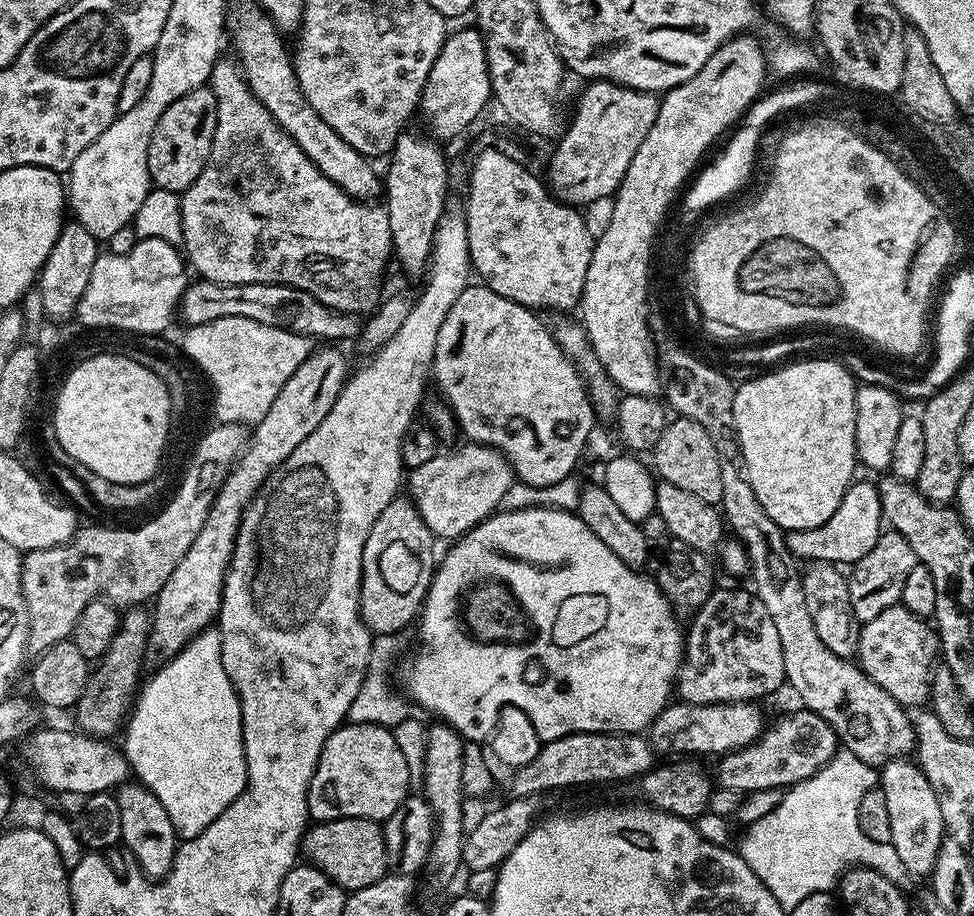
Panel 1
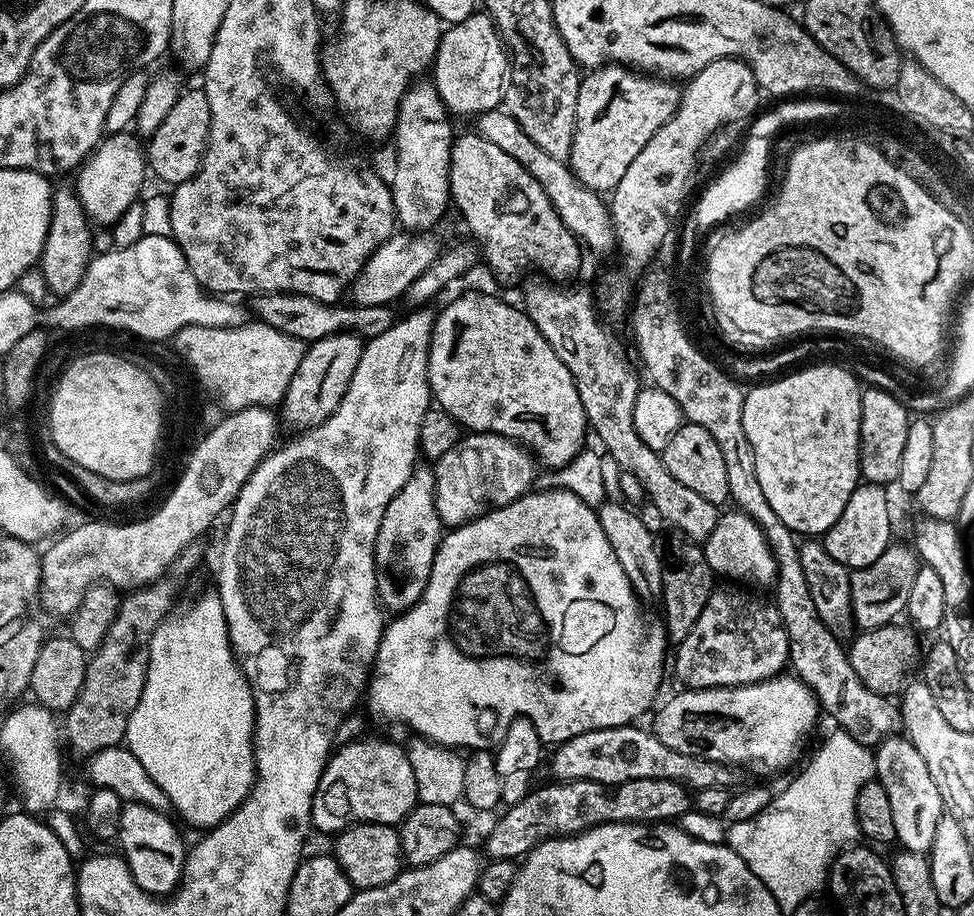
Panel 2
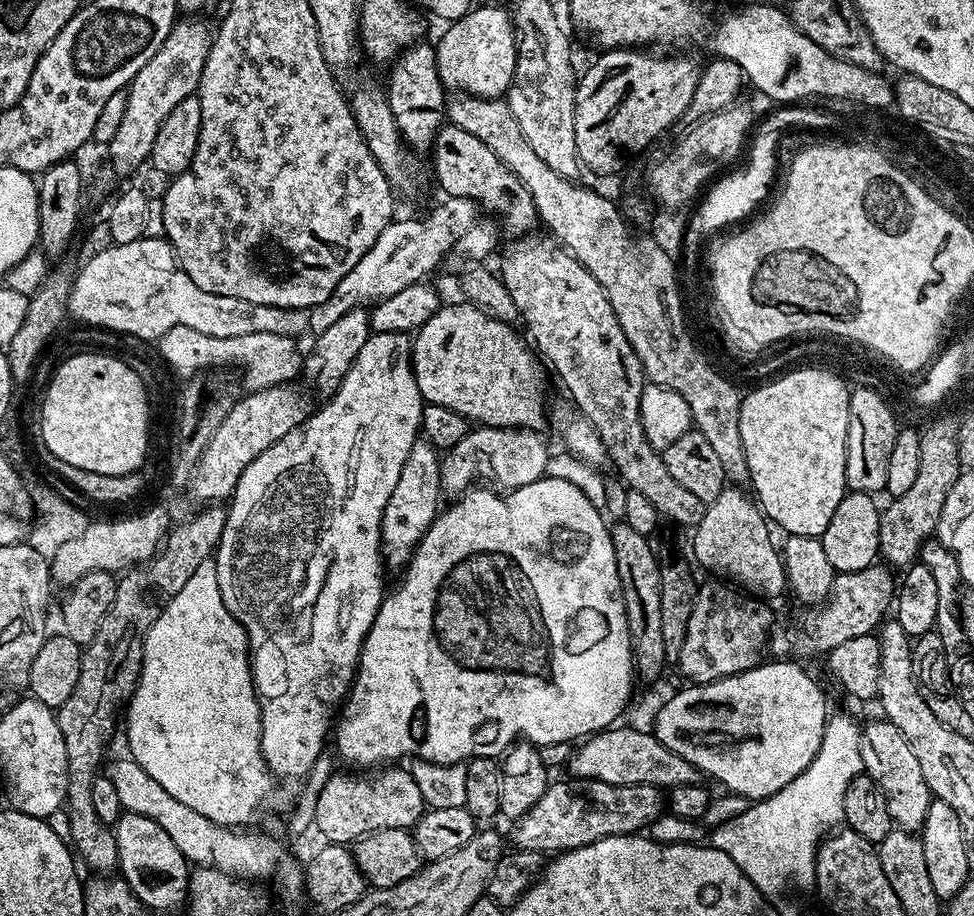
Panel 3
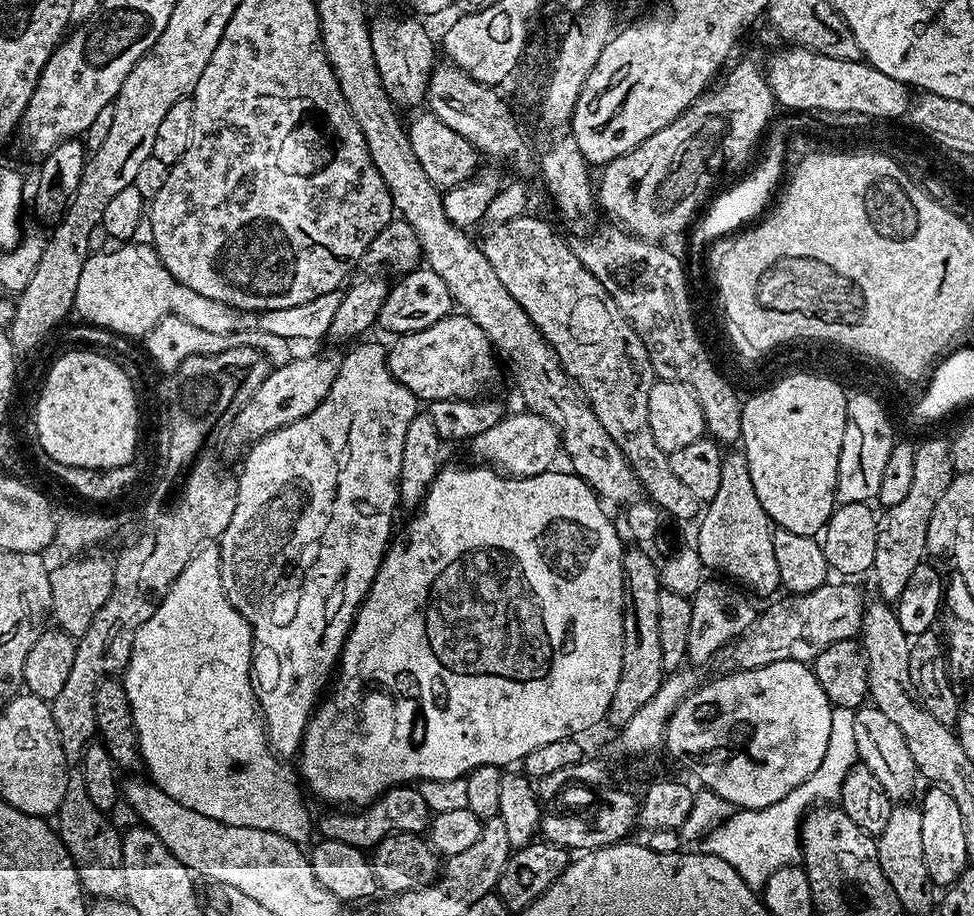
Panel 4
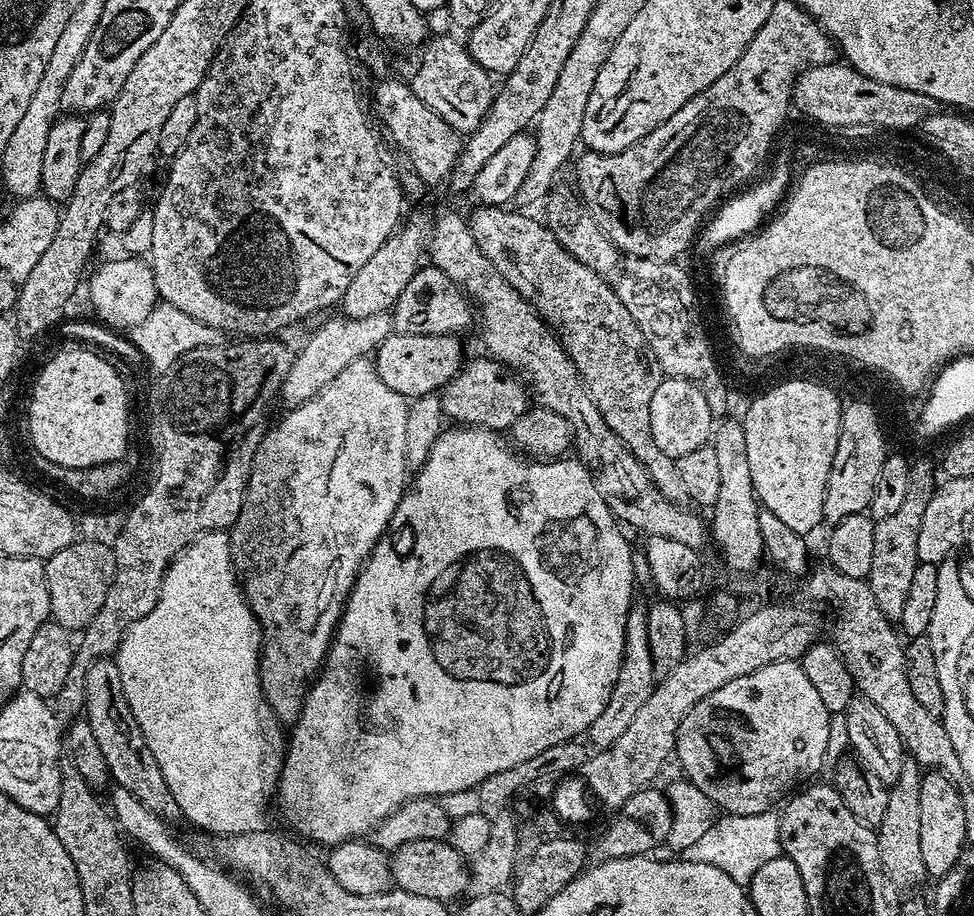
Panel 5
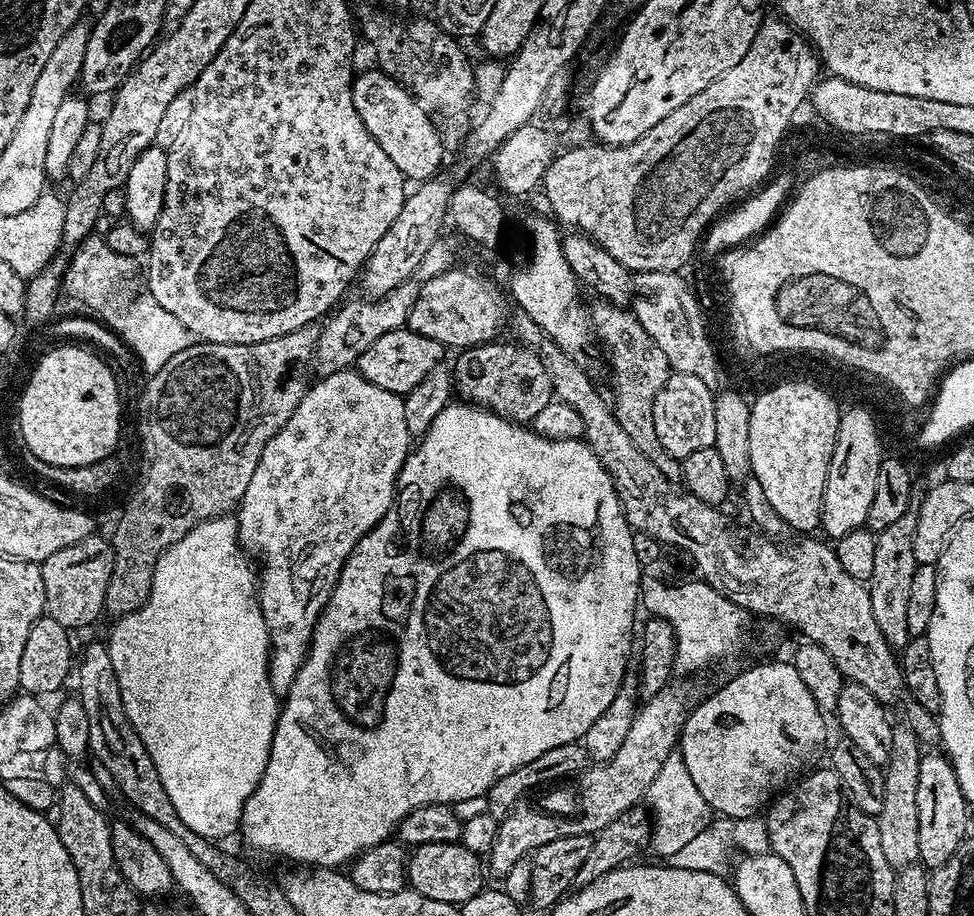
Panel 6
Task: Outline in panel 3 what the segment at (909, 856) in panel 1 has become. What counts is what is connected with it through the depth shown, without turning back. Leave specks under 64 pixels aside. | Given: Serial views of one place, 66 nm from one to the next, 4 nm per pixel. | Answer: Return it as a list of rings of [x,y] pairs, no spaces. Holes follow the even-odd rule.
[[[886,718],[872,720],[860,729],[860,749],[864,772],[871,776],[873,782],[882,790],[886,798],[886,806],[890,806],[890,818],[897,829],[919,833],[924,826],[926,810],[934,799],[932,791],[926,786],[926,778],[922,778],[922,766],[918,766],[918,758],[914,758],[914,750],[910,750],[910,742]]]

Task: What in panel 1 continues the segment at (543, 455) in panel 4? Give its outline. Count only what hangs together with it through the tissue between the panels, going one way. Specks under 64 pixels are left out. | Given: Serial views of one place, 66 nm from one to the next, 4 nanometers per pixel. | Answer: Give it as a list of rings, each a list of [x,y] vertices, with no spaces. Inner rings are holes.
[[[464,442],[453,452],[441,451],[430,462],[411,469],[406,476],[406,492],[433,537],[455,542],[481,524],[501,507],[503,495],[514,483],[508,459],[485,444]]]

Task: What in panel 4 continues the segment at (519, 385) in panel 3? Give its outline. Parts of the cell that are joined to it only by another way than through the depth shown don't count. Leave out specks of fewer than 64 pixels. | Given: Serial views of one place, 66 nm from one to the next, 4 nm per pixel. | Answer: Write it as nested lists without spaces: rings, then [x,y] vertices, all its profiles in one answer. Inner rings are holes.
[[[453,314],[434,322],[434,326],[426,326],[426,330],[421,332],[403,333],[397,340],[400,341],[387,353],[388,369],[398,382],[402,382],[402,386],[406,386],[406,390],[416,395],[417,401],[471,400],[479,397],[483,393],[480,391],[496,376],[497,353],[486,338],[482,326],[478,326],[478,322],[469,316]]]

